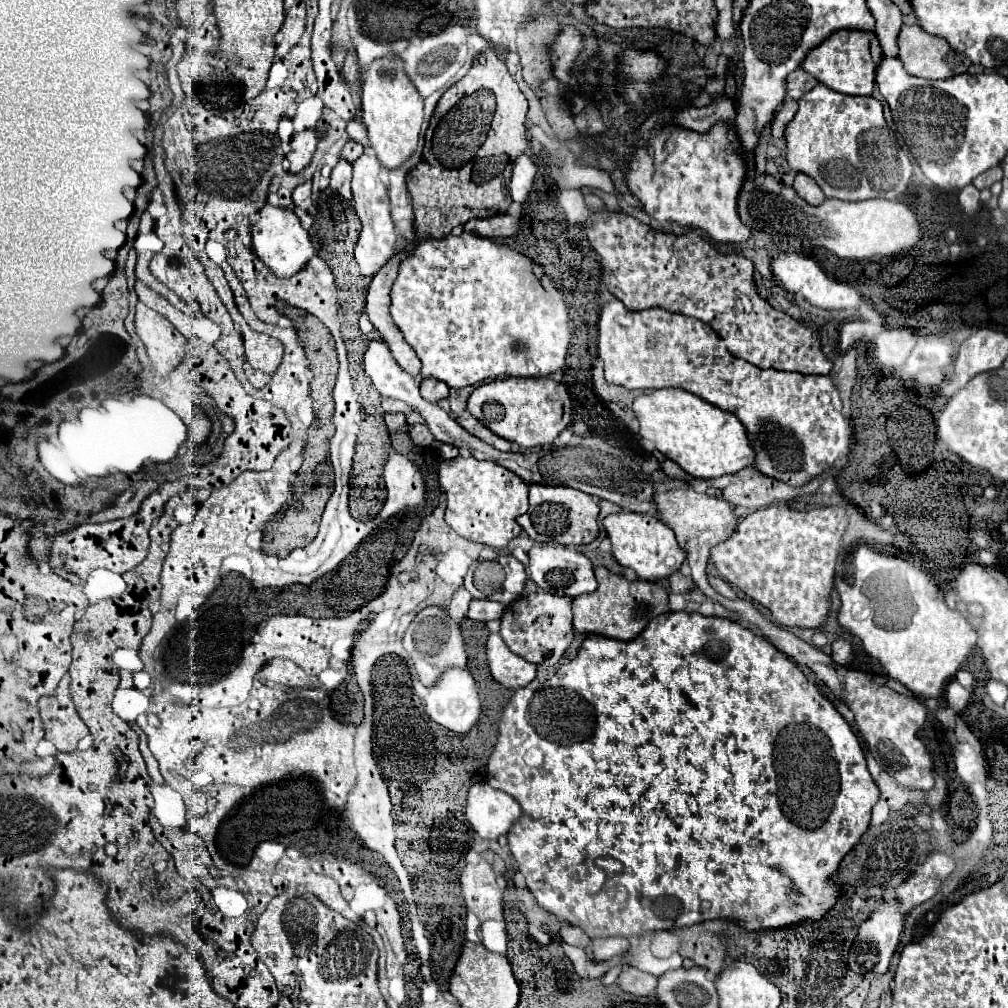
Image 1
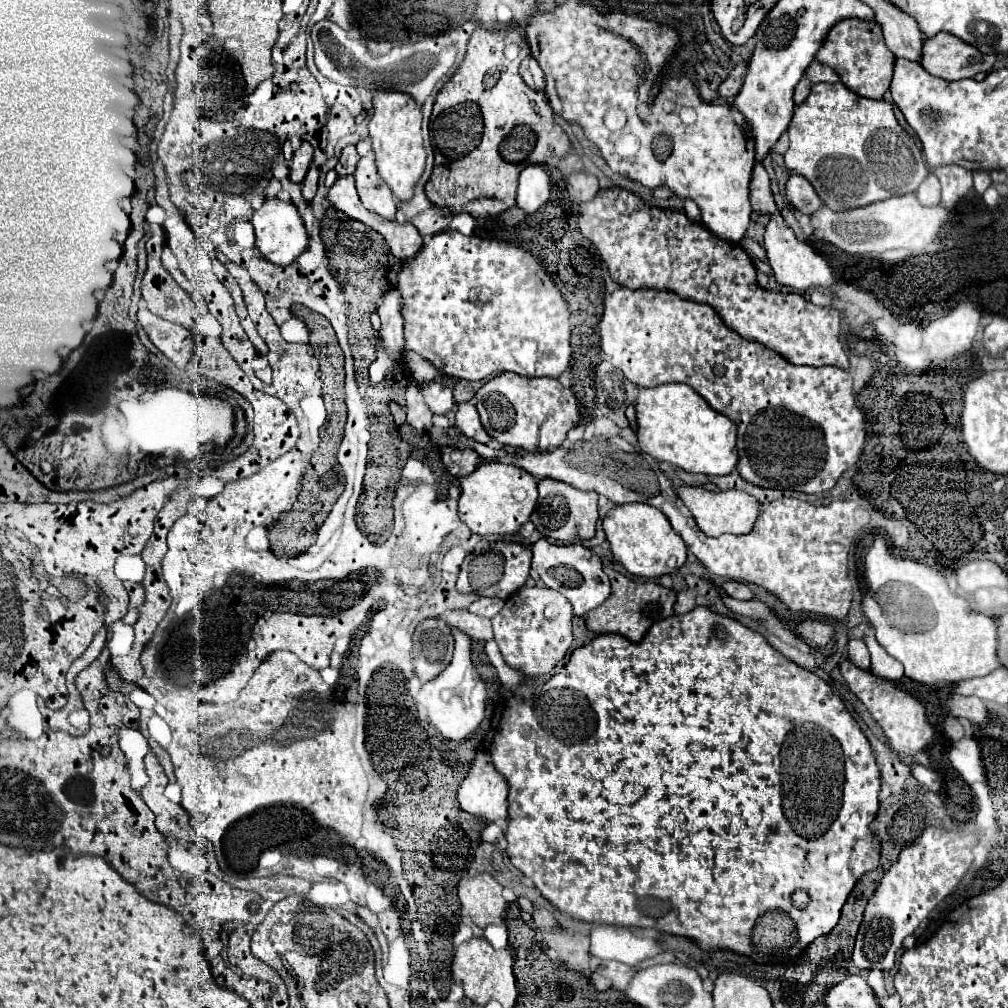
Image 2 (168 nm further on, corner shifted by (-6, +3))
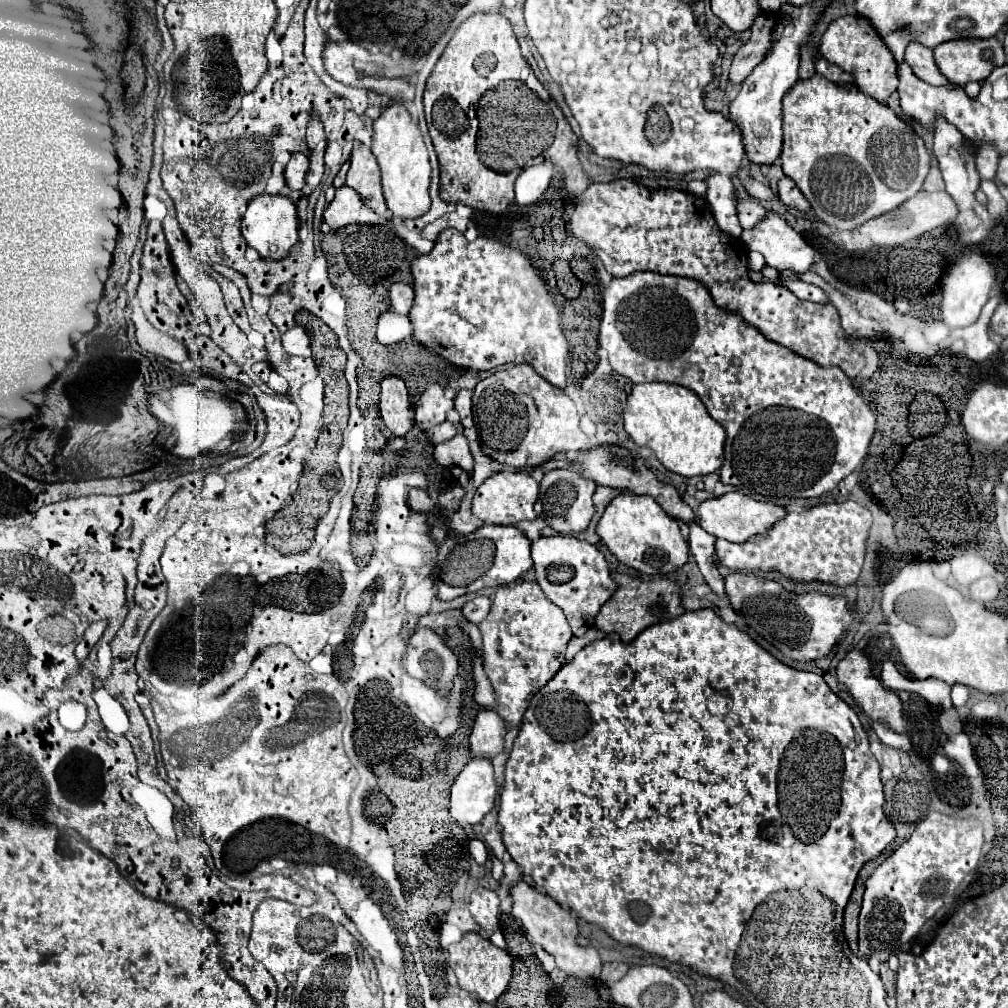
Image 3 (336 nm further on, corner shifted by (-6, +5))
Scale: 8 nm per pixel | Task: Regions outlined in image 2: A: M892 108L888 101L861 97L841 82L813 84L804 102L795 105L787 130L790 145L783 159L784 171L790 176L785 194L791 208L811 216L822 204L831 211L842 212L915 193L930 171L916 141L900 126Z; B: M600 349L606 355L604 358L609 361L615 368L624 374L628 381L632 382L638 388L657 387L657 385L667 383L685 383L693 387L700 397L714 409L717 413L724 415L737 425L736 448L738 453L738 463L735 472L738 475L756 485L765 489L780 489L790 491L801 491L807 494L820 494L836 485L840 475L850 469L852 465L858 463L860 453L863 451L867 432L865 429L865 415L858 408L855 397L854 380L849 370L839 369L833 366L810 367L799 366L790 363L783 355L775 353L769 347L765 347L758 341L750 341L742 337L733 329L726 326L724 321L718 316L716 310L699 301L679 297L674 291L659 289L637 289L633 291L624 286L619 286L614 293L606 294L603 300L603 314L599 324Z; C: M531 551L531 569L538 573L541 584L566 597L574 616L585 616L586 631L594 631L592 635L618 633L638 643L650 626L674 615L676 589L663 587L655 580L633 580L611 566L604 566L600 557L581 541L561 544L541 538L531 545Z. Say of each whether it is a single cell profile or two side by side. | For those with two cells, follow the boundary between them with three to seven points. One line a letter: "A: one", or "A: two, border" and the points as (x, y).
A: two, border (789, 173), (795, 172), (803, 176), (823, 203)
B: one
C: two, border (604, 566), (602, 570), (610, 584), (609, 597), (590, 610), (585, 616)

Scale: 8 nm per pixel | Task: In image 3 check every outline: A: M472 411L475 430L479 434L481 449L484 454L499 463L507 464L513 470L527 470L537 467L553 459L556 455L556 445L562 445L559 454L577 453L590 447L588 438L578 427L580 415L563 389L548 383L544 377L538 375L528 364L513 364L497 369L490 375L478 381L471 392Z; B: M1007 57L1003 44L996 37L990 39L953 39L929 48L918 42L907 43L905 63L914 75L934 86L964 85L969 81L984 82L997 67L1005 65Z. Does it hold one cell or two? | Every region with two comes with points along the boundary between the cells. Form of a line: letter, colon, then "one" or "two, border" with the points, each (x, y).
A: one
B: two, border (933, 48), (932, 55), (937, 69), (951, 83)

